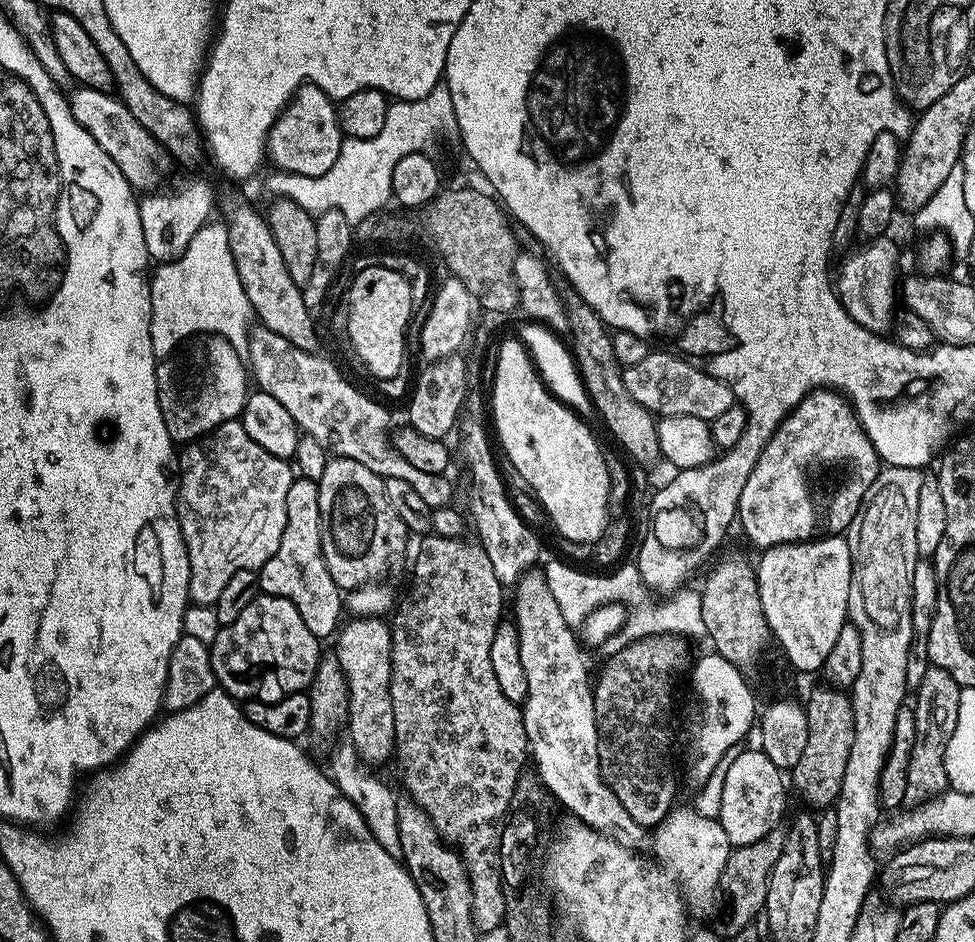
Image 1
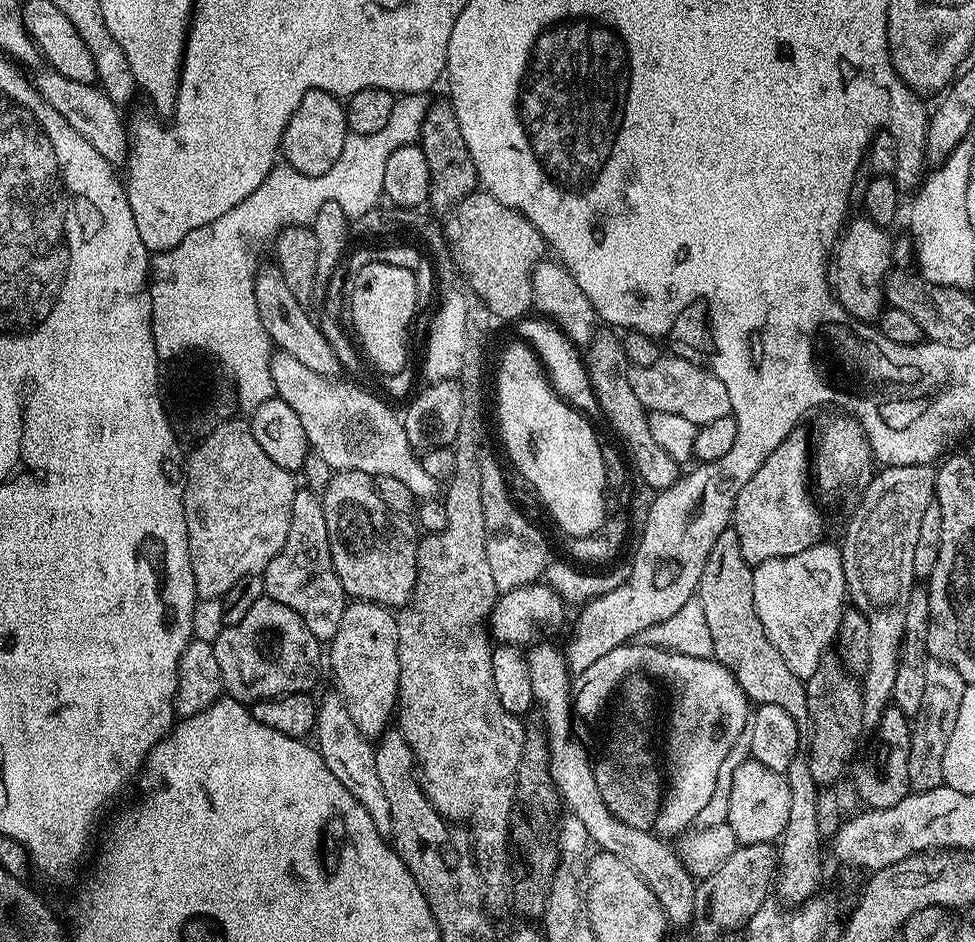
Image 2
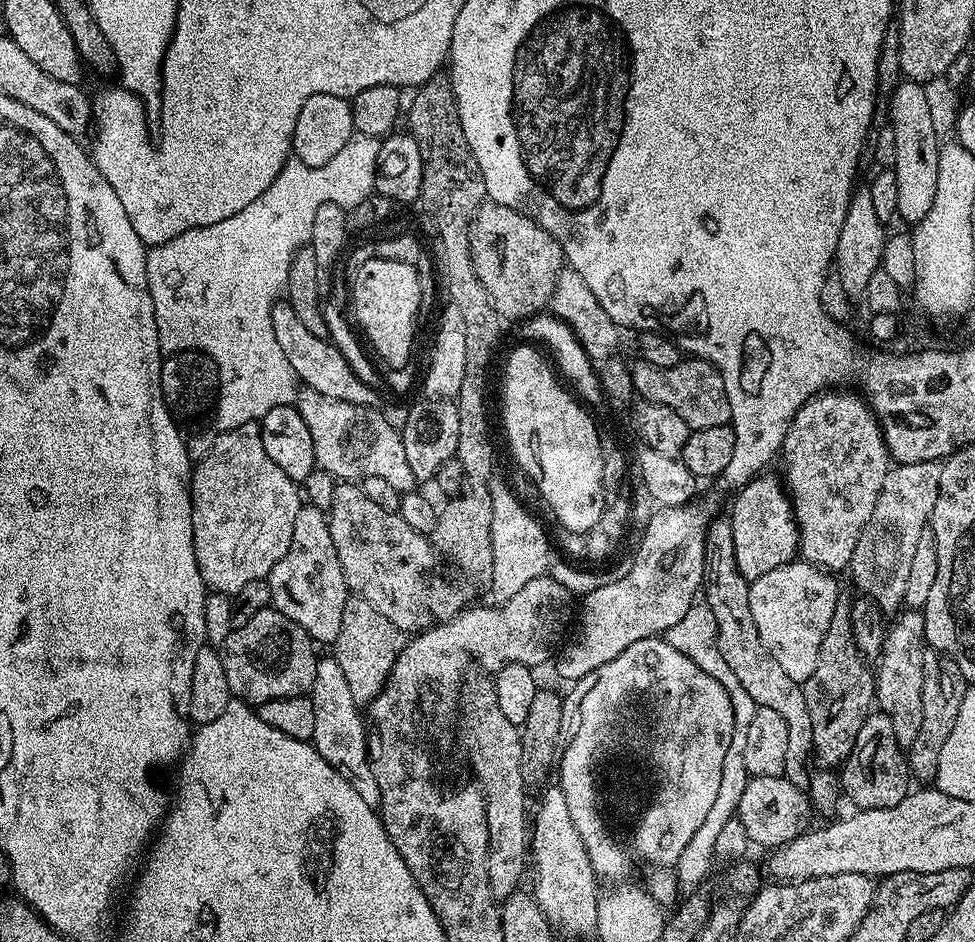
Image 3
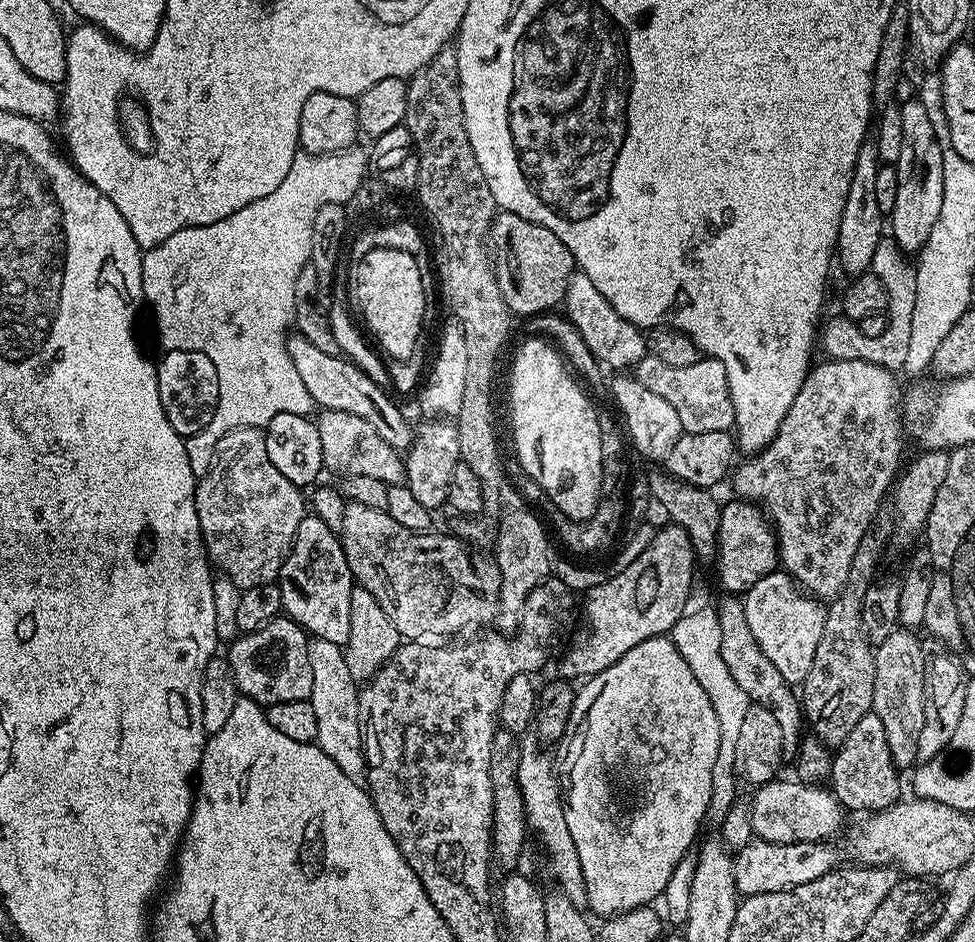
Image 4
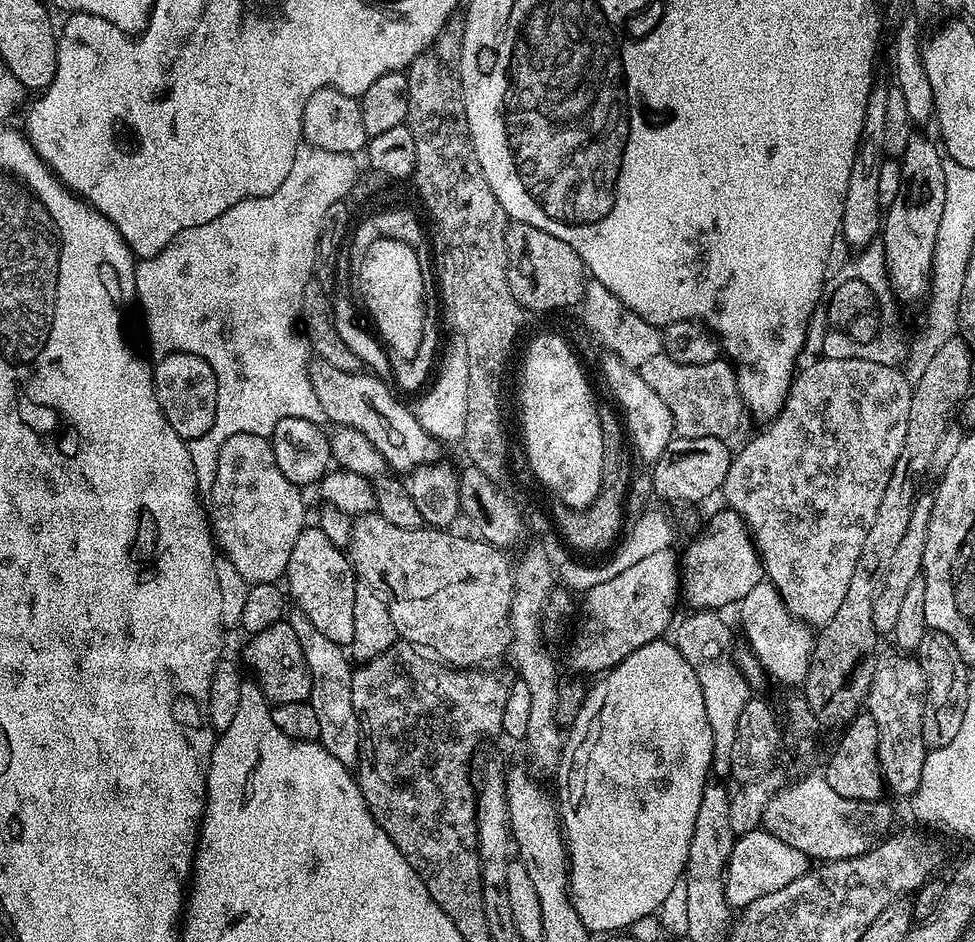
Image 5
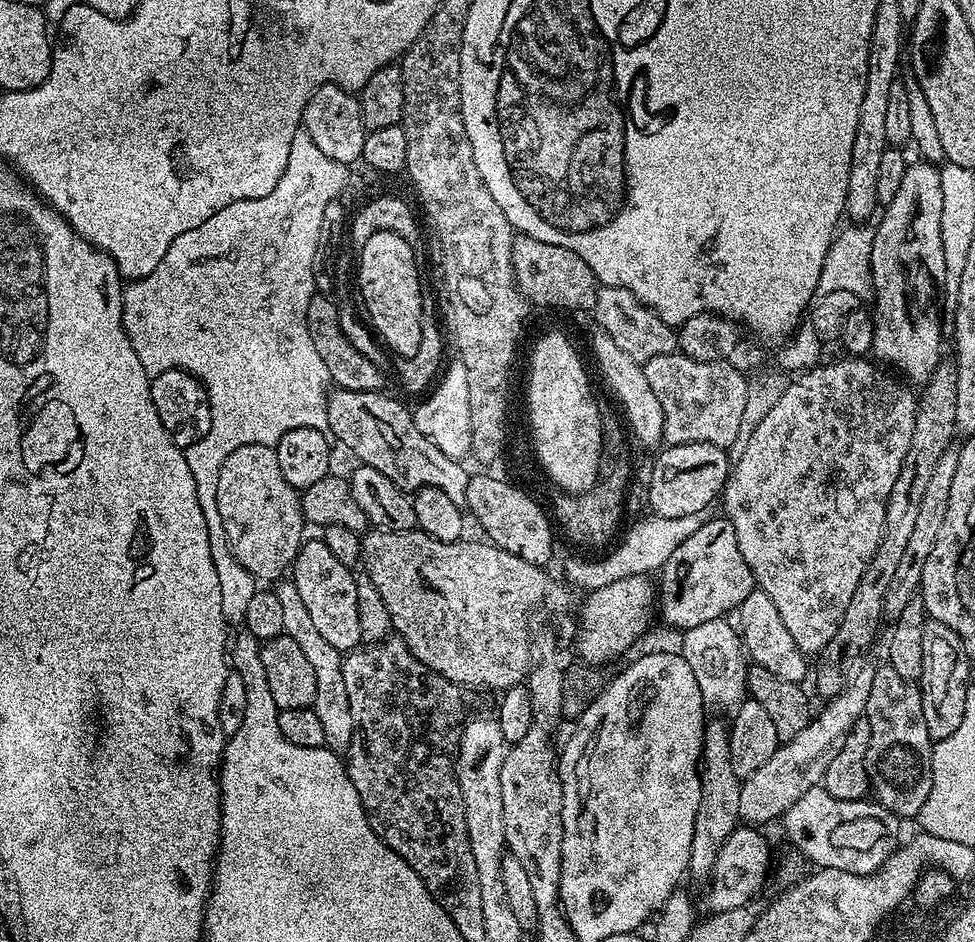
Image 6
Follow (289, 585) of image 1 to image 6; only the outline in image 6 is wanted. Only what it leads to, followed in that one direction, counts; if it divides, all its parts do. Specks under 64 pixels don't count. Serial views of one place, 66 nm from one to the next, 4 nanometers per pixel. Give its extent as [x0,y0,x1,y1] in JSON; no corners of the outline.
[290,538,361,654]

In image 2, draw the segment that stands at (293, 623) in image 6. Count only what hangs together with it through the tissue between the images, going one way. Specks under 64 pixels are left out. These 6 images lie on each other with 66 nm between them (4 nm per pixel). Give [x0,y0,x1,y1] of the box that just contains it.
[315,692,391,833]

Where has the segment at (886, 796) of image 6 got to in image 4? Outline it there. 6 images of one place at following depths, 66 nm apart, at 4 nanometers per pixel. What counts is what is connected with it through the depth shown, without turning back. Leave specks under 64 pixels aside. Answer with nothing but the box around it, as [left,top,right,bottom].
[872,626,926,769]

